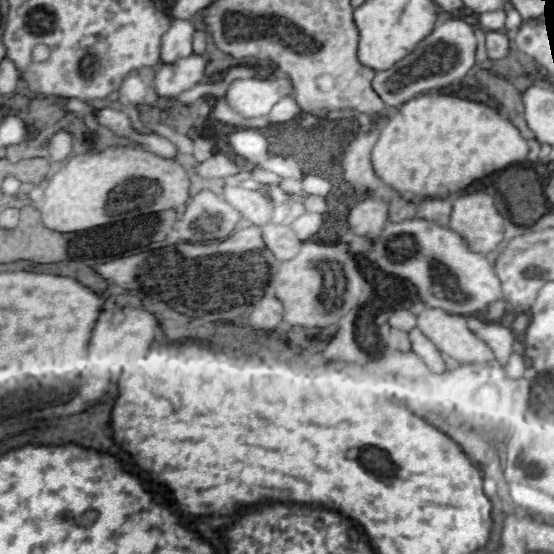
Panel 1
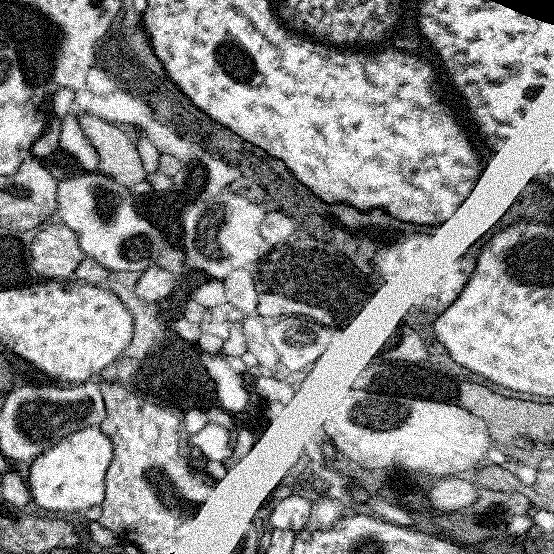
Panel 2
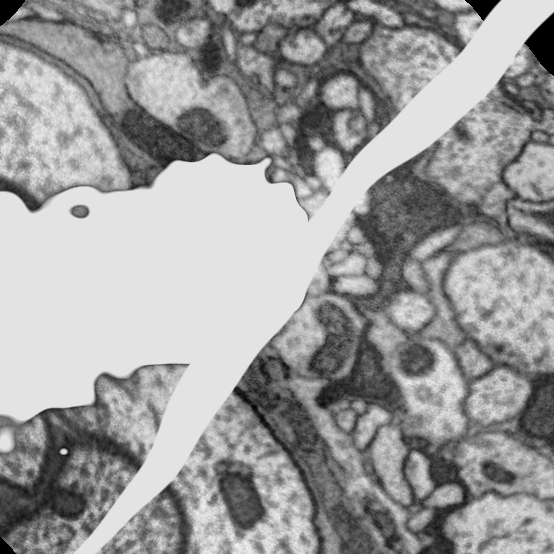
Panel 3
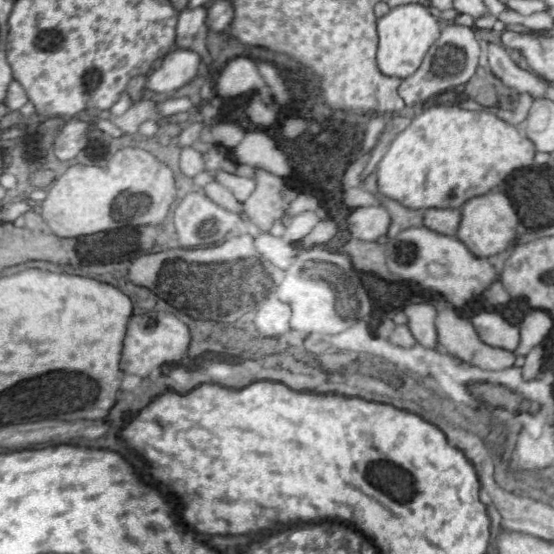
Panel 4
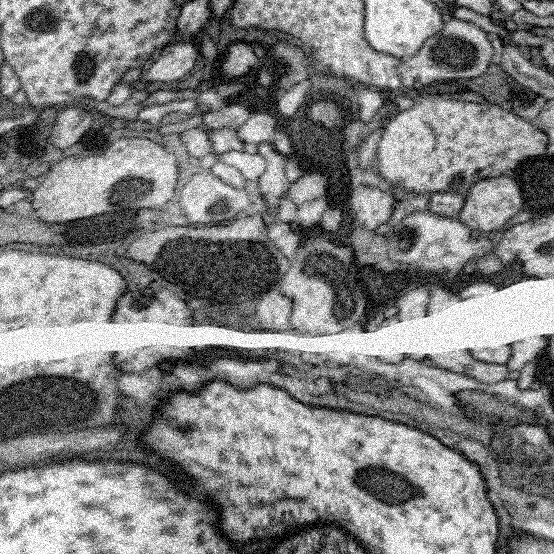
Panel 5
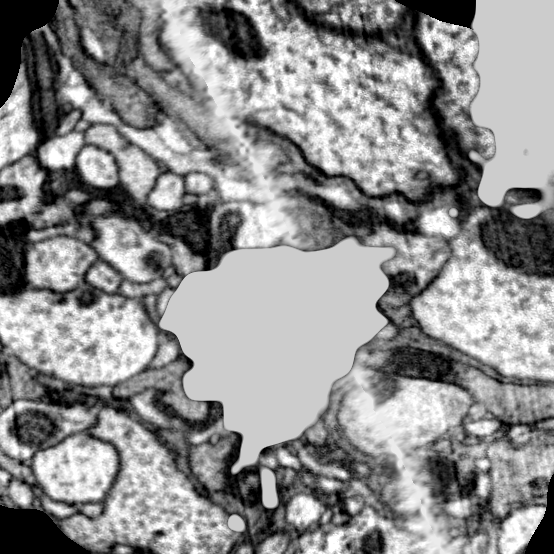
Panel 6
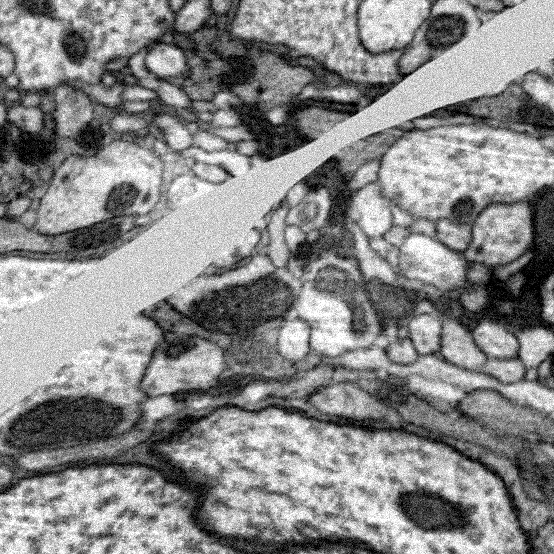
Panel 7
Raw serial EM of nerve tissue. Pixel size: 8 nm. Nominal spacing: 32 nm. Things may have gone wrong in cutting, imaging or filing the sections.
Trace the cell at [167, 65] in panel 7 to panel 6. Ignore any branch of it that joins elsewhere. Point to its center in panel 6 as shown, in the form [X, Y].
[301, 511]

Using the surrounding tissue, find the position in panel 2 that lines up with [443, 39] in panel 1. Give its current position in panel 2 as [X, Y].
[31, 440]

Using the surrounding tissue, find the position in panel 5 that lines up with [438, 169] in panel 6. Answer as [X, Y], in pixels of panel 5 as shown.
[179, 442]

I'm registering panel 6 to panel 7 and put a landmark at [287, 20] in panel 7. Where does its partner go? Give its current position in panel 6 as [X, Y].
[187, 520]

